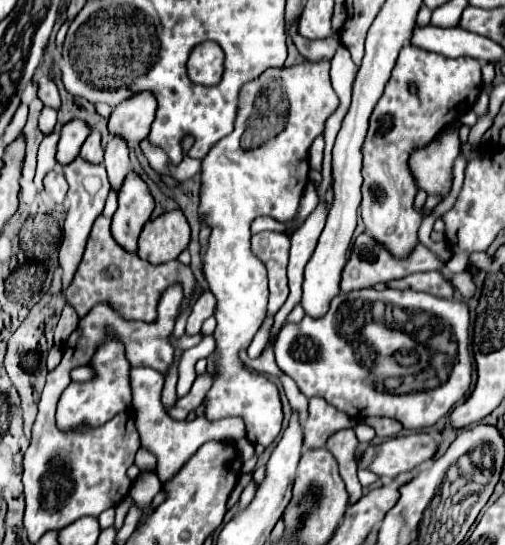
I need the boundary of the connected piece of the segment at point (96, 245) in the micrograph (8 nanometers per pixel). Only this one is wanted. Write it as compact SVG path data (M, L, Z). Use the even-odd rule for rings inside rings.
M98 217L94 223L94 229L92 229L92 235L88 239L86 251L84 251L84 259L76 271L74 281L70 283L70 287L66 291L66 299L68 299L68 303L74 305L78 315L86 315L92 309L92 305L96 305L98 301L108 301L116 309L120 309L126 319L152 321L152 319L156 319L156 313L136 313L136 311L152 307L156 303L160 291L164 291L164 287L168 287L168 283L172 283L174 279L180 279L180 283L184 283L184 303L182 303L182 309L184 309L188 303L188 297L194 289L194 283L196 283L192 269L182 265L180 261L176 261L176 271L174 271L172 263L152 265L152 263L140 259L136 253L124 251L110 235L110 219Z

